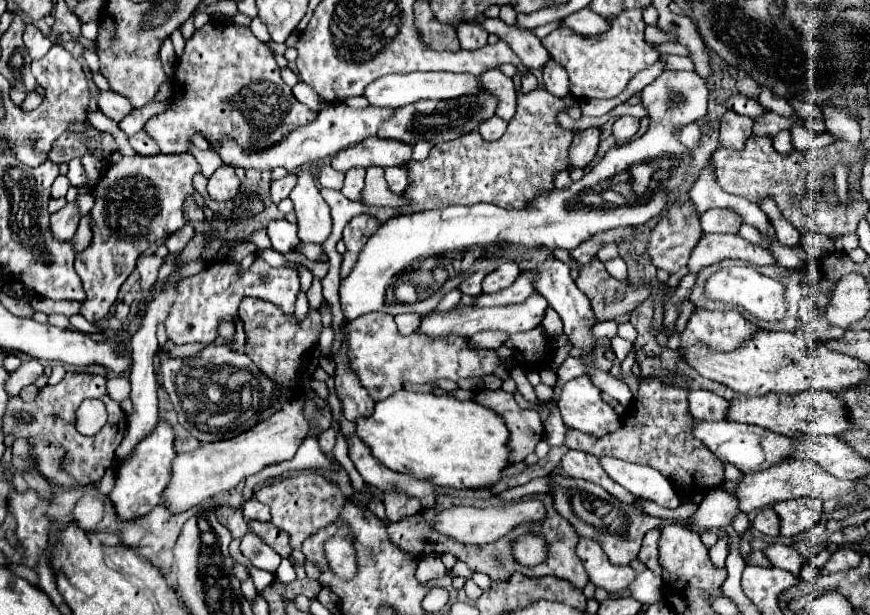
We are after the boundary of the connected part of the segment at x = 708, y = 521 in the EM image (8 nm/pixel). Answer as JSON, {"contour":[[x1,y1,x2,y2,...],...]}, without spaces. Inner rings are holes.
{"contour":[[722,487,710,489,702,503,698,505,698,511,690,517,698,527,720,527,728,533,728,537,734,537,732,519,740,515,740,501,736,495,724,491]]}

